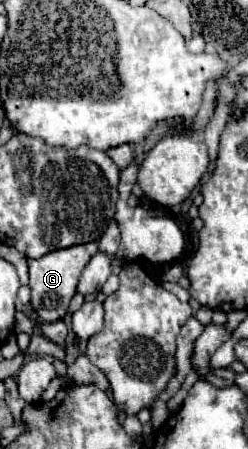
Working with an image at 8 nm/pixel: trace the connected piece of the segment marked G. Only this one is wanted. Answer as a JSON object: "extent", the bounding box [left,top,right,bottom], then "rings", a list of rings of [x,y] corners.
{"extent":[28,242,98,322],"rings":[[[88,242],[88,244],[48,252],[46,256],[42,256],[38,260],[28,258],[28,268],[30,268],[30,284],[28,286],[32,290],[30,304],[32,304],[34,312],[42,318],[42,322],[56,322],[56,320],[62,320],[66,316],[68,304],[70,304],[72,296],[76,294],[80,274],[84,270],[84,266],[88,264],[88,260],[96,252],[98,252],[98,244]]]}

